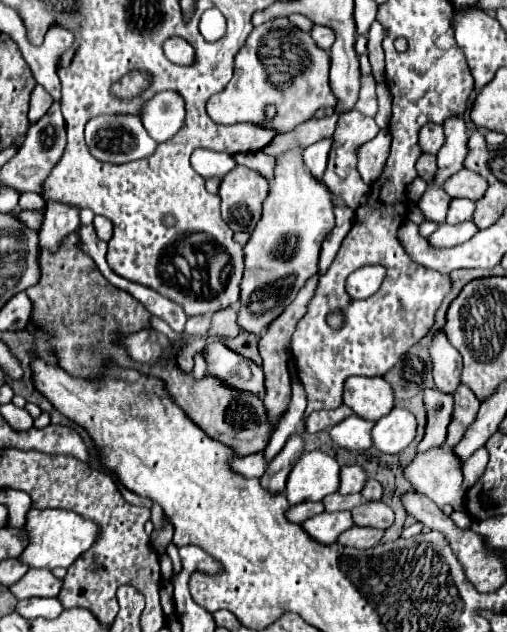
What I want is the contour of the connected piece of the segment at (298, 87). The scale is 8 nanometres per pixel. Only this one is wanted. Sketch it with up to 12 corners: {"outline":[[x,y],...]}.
{"outline":[[285,17],[255,27],[215,123],[287,133],[335,107],[329,53]]}

